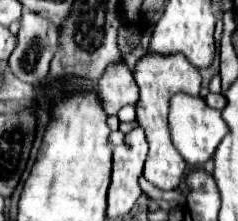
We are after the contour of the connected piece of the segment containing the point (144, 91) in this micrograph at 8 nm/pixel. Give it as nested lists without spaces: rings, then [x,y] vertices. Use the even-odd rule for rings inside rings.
[[[147,54],[141,62],[137,62],[133,76],[139,86],[137,122],[145,130],[145,136],[149,142],[149,154],[147,154],[143,176],[161,190],[175,190],[185,176],[187,164],[171,142],[169,120],[167,120],[169,102],[171,102],[171,96],[175,96],[175,92],[187,92],[189,96],[199,96],[201,74],[197,72],[197,68],[187,64],[187,60],[181,54],[177,54],[177,56],[151,56],[151,54]]]

